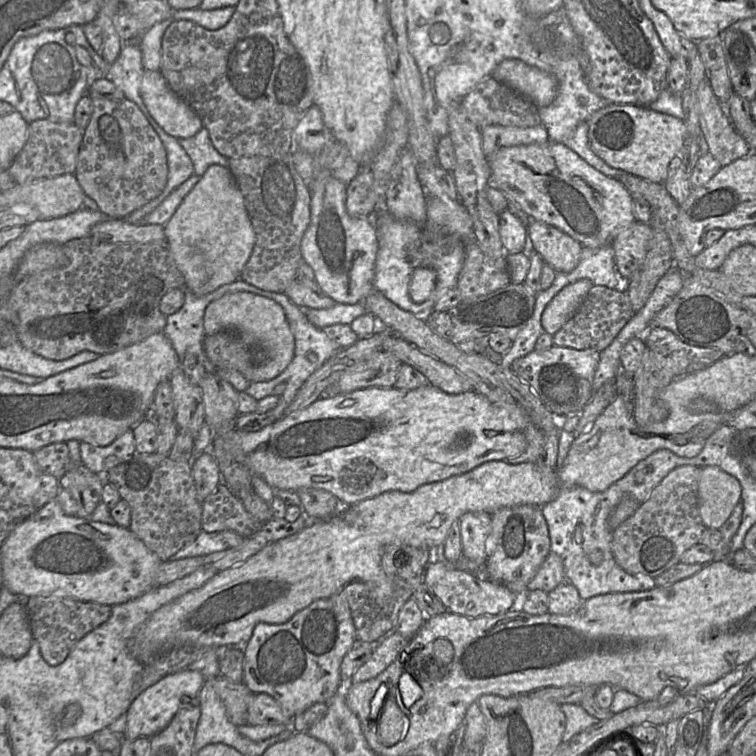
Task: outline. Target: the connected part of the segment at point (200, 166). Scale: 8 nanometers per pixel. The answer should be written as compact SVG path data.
M202 127L190 138L179 138L178 142L193 163L193 175L201 177L212 164L228 168L229 159L214 148L206 128Z

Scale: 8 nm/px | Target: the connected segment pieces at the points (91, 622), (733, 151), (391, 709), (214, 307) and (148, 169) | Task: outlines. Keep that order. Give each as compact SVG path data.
M53 595L27 598L25 607L33 637L39 644L40 653L51 666L61 664L80 639L106 622L112 609L109 605Z
M707 80L700 83L697 100L707 152L722 167L752 153L745 139L735 130L725 106L715 96Z
M387 696L379 722L382 742L389 746L398 743L405 736L408 725L409 719L396 704L395 696Z
M232 292L213 300L204 312L204 329L207 335L223 330L236 333L254 352L260 352L262 358L244 371L250 382L269 381L282 373L291 363L295 352L295 338L288 319L280 304L255 293Z
M126 98L91 100L92 113L83 131L74 176L84 194L95 201L97 209L111 219L123 219L163 191L168 175L166 152L158 135L134 102Z

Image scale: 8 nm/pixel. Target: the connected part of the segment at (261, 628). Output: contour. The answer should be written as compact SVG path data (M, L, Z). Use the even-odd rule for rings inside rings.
M339 594L314 601L283 624L258 623L254 627L251 638L243 646L243 683L251 693L264 693L274 698L293 718L310 706L325 703L337 694L342 660L355 641L355 627L349 607Z

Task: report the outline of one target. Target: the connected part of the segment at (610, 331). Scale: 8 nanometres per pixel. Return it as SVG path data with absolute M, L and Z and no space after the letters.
M593 285L577 311L557 332L555 332L555 334L553 334L553 345L570 347L577 350L595 349L600 352L611 344L633 315L634 311L627 291L620 292L606 286Z

